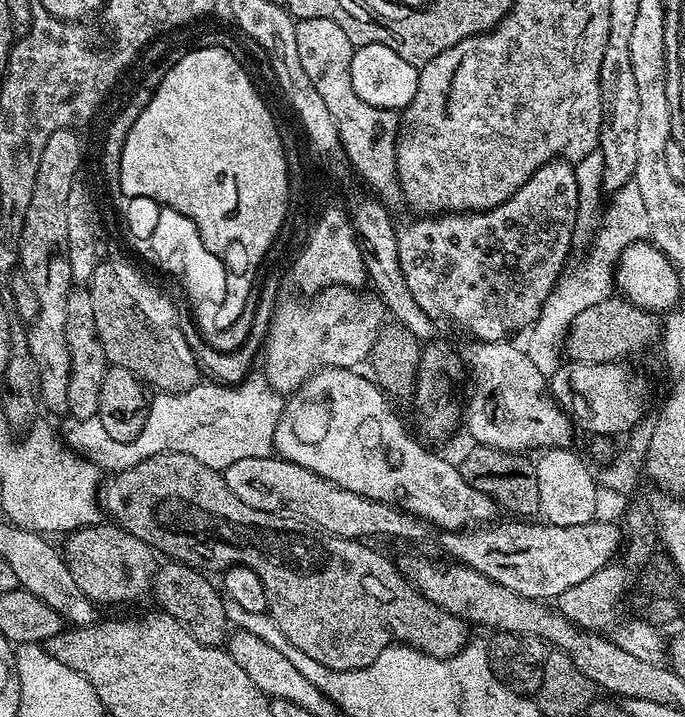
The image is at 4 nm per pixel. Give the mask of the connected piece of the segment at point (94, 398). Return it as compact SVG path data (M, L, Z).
M76 286L66 298L66 342L70 350L70 376L66 390L66 412L72 420L94 418L99 410L99 395L103 379L110 367L102 342L94 326L94 302L90 302L87 287Z

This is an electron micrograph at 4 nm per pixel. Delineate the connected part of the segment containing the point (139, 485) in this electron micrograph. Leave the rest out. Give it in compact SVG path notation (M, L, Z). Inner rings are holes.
M169 450L146 458L142 462L138 462L133 468L127 468L121 472L109 475L103 481L102 487L99 490L99 502L102 505L103 511L107 515L109 512L113 516L109 517L119 527L130 534L134 534L134 538L138 538L142 542L149 544L161 557L167 558L169 561L178 564L188 564L190 567L203 570L208 574L213 574L212 572L220 574L239 564L246 566L250 570L254 570L254 574L258 574L258 578L262 578L262 586L266 590L266 598L268 599L267 613L272 617L274 623L280 627L282 634L286 634L286 638L290 642L294 642L294 646L298 646L298 650L302 650L302 654L310 654L310 658L314 658L314 662L322 662L322 666L326 666L335 672L353 672L359 668L370 666L370 662L374 662L374 658L378 658L378 654L382 654L382 650L389 648L391 640L388 639L391 636L393 636L393 641L396 644L407 644L408 647L416 648L420 652L425 652L426 655L433 656L439 660L445 660L451 656L458 655L470 642L470 636L468 636L470 625L468 621L463 620L452 612L442 610L434 602L427 600L404 577L399 567L393 561L391 564L382 553L375 552L372 548L367 548L368 544L361 542L359 539L335 536L324 531L322 528L314 528L311 524L307 524L304 520L299 520L293 516L280 516L276 512L254 510L254 506L246 506L246 502L242 502L242 498L236 497L229 490L223 475L217 469L210 466L202 466L202 462L198 462L198 458L190 458L190 454L182 454L181 452Z

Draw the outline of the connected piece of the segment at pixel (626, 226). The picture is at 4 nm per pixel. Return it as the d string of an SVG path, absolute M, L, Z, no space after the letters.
M634 182L623 184L615 189L611 196L612 205L609 206L608 213L605 214L604 221L596 232L596 241L593 242L592 249L589 250L588 257L585 258L584 265L576 276L576 284L568 284L565 288L557 287L542 306L540 316L527 333L529 334L527 347L529 349L537 347L535 361L546 377L550 378L557 370L557 365L551 364L544 357L551 354L552 344L558 346L563 343L567 328L578 318L578 314L582 314L582 310L607 300L613 295L614 273L621 254L631 244L639 244L650 237L650 217L646 215L646 202L642 202L642 194L638 191L638 186Z

